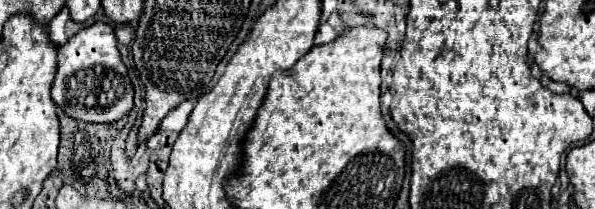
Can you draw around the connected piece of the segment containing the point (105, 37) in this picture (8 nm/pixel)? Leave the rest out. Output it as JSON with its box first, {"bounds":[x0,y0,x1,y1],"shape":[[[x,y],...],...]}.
{"bounds":[52,23,134,123],"shape":[[[92,23],[90,27],[72,35],[66,45],[60,47],[52,97],[66,115],[90,123],[112,123],[132,109],[134,87],[122,63],[114,29],[108,23]]]}

